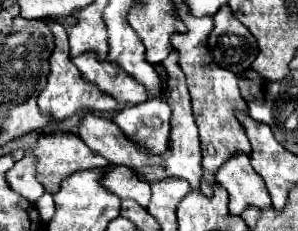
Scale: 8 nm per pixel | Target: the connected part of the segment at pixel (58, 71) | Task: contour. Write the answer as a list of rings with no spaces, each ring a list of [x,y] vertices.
[[[46,17],[42,21],[50,27],[50,31],[54,35],[54,45],[56,45],[54,51],[52,51],[52,55],[50,55],[48,83],[46,83],[44,91],[38,95],[38,107],[42,109],[42,113],[52,115],[56,121],[64,121],[66,117],[72,117],[74,113],[82,113],[86,109],[86,105],[88,105],[90,113],[106,113],[106,111],[110,113],[110,111],[116,111],[118,103],[110,95],[102,93],[94,83],[88,83],[86,79],[82,79],[78,67],[72,63],[72,57],[68,53],[66,29],[56,19],[52,19],[52,17]]]

